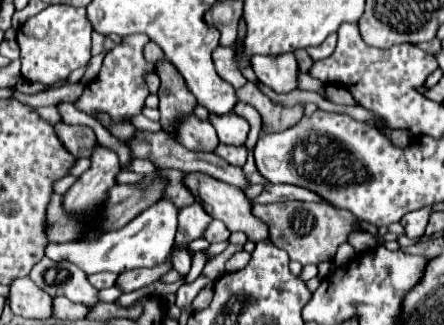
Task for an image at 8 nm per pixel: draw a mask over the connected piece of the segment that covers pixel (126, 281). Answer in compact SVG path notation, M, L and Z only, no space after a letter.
M170 259L166 261L166 265L156 265L154 269L132 269L132 271L126 271L122 275L118 275L118 281L116 281L116 287L122 289L124 293L130 293L130 291L136 291L136 289L142 289L142 287L150 287L156 279L160 279L168 269L170 269Z

